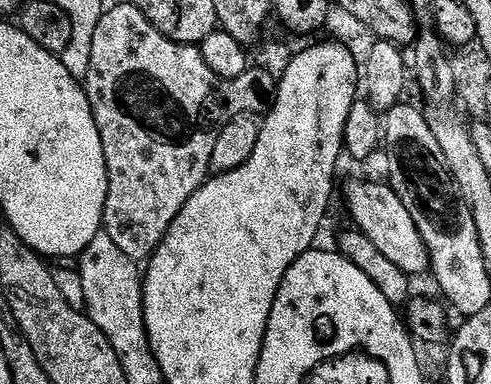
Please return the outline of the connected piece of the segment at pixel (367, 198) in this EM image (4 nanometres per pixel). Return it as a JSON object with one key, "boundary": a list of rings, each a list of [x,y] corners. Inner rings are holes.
{"boundary":[[[350,180],[346,184],[346,208],[354,219],[353,227],[363,232],[372,243],[387,256],[392,263],[400,266],[406,275],[417,278],[431,271],[430,254],[420,230],[416,230],[416,222],[412,222],[412,214],[408,214],[408,206],[400,202],[396,190],[389,183],[377,184],[374,180]]]}

